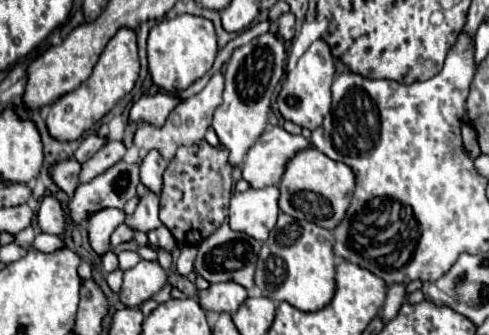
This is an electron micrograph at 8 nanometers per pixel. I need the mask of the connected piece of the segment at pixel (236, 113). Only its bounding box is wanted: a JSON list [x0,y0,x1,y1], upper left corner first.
[212,32,286,166]

